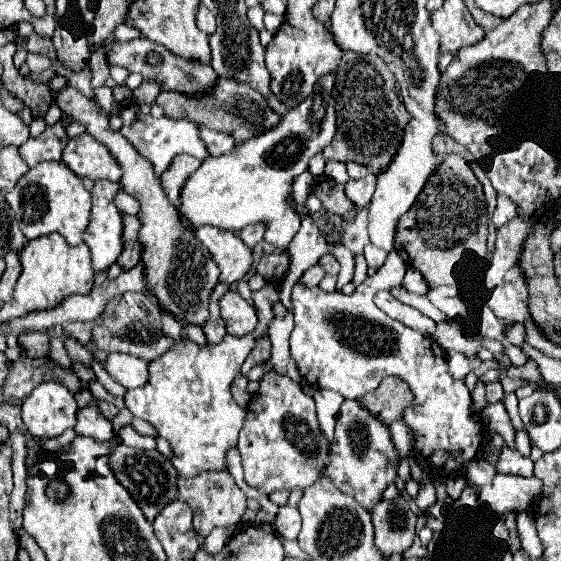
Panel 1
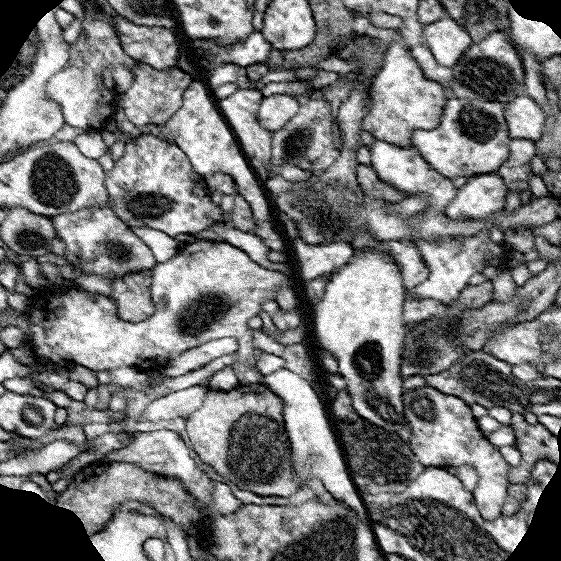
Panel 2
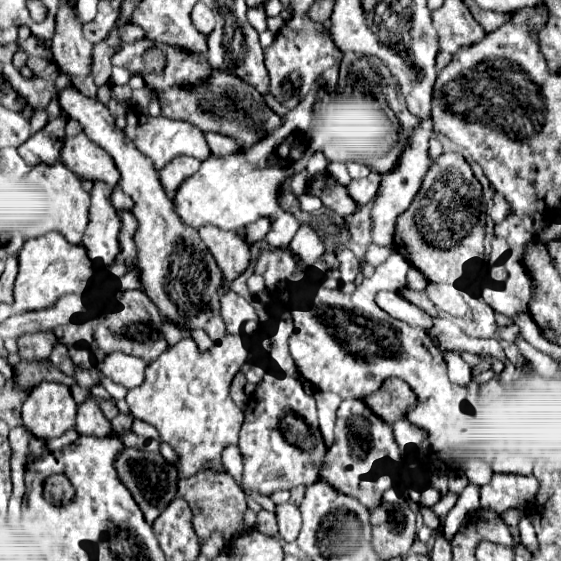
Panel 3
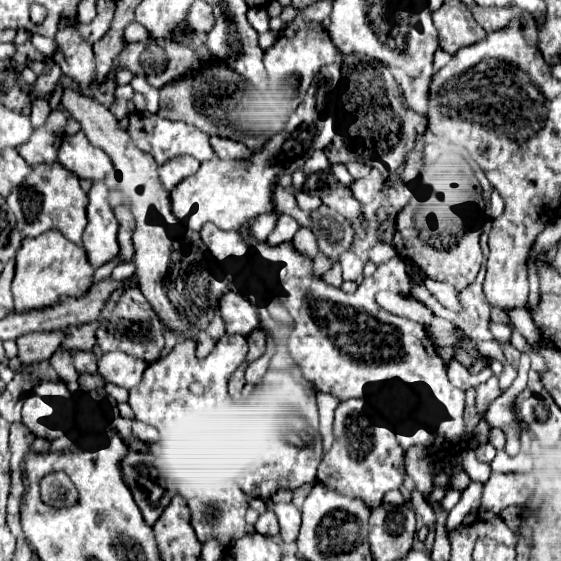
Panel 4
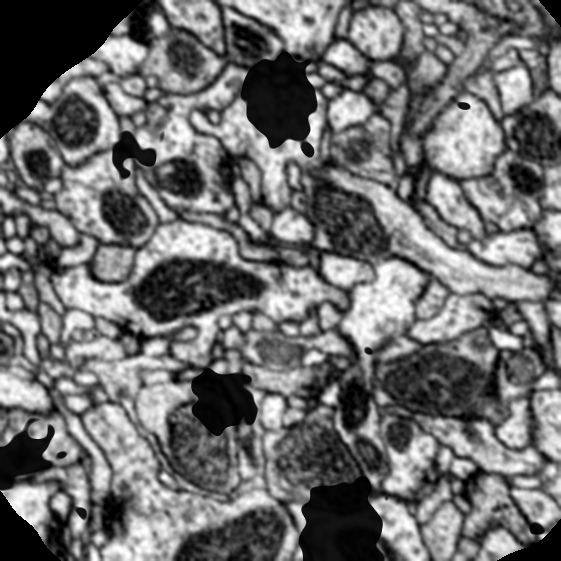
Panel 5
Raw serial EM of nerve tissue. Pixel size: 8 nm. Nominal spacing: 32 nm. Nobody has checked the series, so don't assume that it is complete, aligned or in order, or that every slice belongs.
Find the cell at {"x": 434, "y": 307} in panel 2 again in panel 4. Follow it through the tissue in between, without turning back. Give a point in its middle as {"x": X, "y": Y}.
{"x": 224, "y": 148}

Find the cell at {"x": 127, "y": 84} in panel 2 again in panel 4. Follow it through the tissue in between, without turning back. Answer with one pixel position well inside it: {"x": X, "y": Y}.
{"x": 212, "y": 551}

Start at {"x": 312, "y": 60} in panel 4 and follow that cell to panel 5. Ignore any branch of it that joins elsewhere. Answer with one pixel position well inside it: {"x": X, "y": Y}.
{"x": 411, "y": 476}

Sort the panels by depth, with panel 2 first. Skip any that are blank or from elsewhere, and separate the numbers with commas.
2, 1, 3, 4, 5

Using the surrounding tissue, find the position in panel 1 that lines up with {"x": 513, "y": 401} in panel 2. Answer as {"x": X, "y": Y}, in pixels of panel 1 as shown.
{"x": 238, "y": 14}

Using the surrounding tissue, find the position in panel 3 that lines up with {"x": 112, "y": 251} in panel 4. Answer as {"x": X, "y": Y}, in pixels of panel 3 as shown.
{"x": 112, "y": 251}

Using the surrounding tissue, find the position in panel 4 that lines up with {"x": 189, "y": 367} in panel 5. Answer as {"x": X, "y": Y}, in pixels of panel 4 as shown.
{"x": 406, "y": 273}

